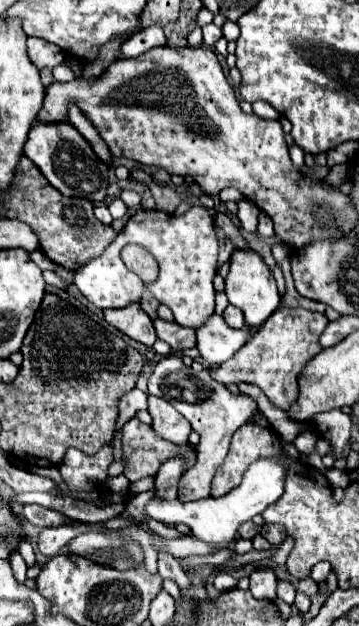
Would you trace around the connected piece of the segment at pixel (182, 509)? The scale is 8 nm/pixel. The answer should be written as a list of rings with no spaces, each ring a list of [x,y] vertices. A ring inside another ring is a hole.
[[[259,458],[253,462],[245,474],[241,486],[233,488],[229,494],[221,498],[205,498],[195,502],[181,502],[181,500],[149,500],[147,514],[149,518],[161,520],[165,524],[187,524],[191,526],[191,534],[203,542],[209,542],[213,546],[225,546],[237,538],[239,524],[251,520],[253,516],[261,514],[267,506],[277,502],[285,492],[285,476],[287,468],[279,458]]]

